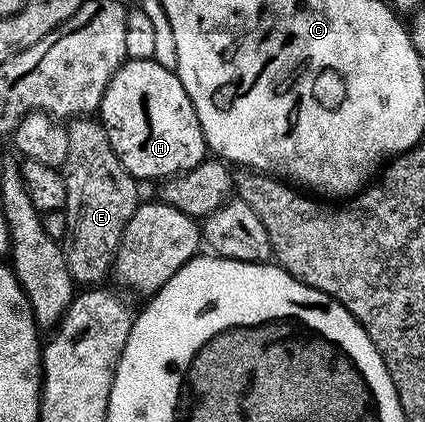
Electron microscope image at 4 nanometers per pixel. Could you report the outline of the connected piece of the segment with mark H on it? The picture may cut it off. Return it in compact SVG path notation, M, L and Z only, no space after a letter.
M127 59L125 64L120 65L112 82L108 84L108 90L104 92L100 123L108 134L108 142L112 142L112 150L116 150L116 158L120 158L124 170L128 170L128 174L139 182L169 180L171 176L179 176L182 172L192 170L208 156L200 118L196 118L196 110L177 71L160 66L154 59Z

